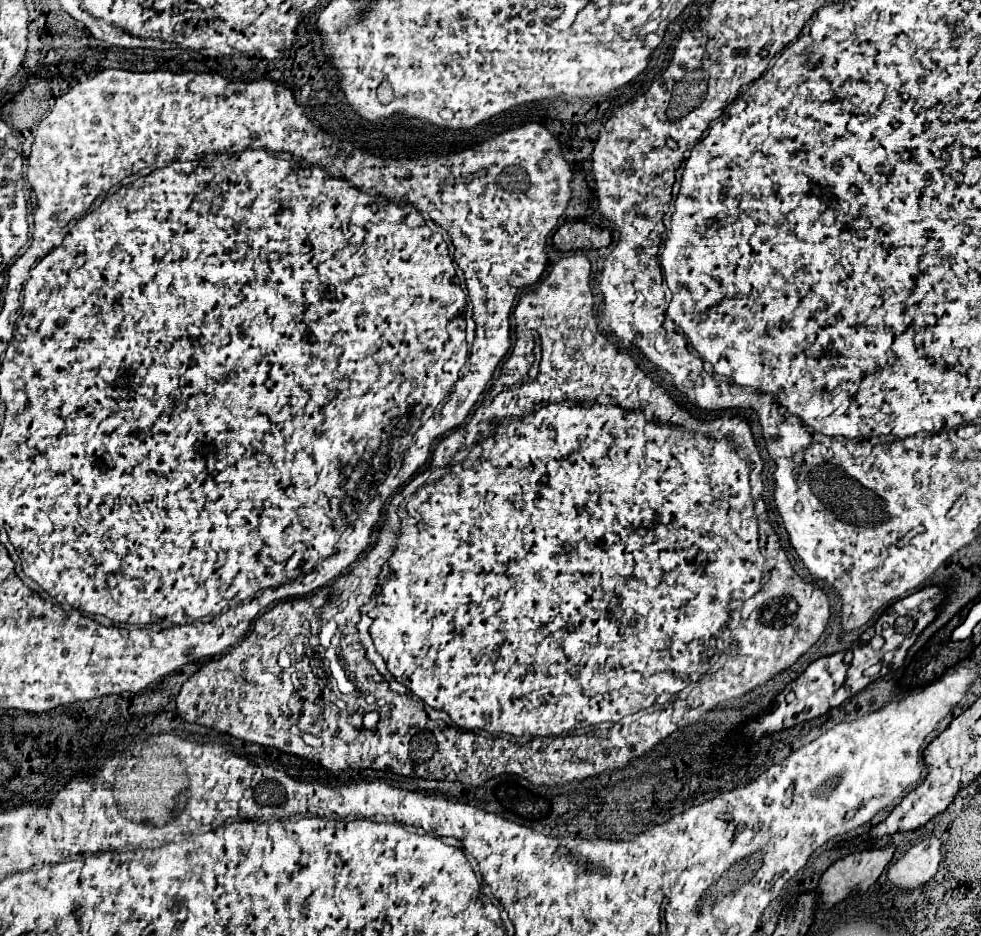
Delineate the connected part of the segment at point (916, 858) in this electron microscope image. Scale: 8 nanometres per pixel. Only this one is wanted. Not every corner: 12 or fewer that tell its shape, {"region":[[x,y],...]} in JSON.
{"region":[[941,840],[909,848],[887,872],[895,886],[921,886],[937,874]]}

